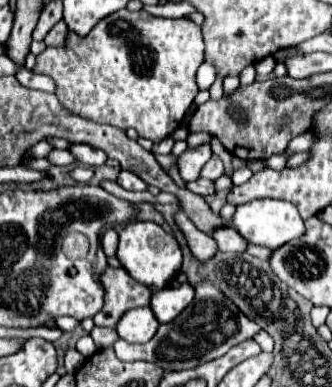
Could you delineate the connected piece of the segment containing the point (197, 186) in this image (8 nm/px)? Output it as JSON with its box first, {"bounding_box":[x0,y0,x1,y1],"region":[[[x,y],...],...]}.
{"bounding_box":[187,180,215,196],"region":[[[195,180],[195,182],[187,182],[187,188],[195,194],[207,196],[207,194],[215,194],[215,184],[213,180]]]}

